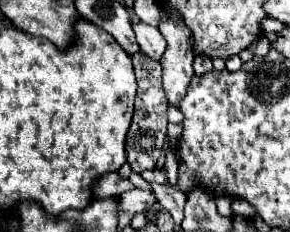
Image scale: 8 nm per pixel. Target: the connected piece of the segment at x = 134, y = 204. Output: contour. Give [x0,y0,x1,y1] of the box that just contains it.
[117,190,155,214]

